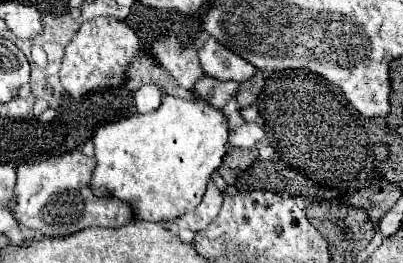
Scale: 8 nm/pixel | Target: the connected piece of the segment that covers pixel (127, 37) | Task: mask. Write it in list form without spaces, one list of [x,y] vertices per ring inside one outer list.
[[[98,17],[86,21],[80,25],[80,31],[66,45],[60,83],[74,99],[80,99],[92,89],[122,85],[126,79],[128,63],[138,55],[140,47],[142,41],[136,35],[136,31],[126,23],[126,19],[120,21],[116,17]]]

